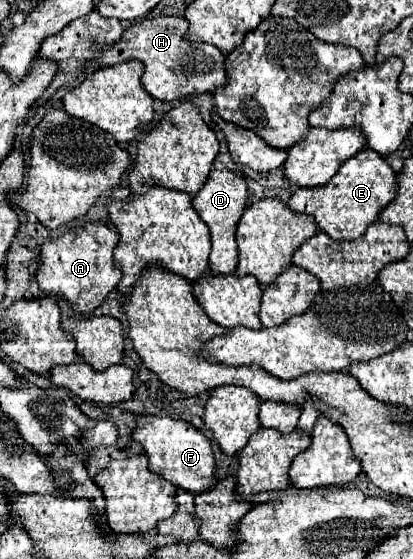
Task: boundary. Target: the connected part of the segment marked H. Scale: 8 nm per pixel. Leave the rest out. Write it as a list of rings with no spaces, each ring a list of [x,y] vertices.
[[[156,17],[156,19],[142,19],[140,23],[128,27],[122,37],[112,43],[108,49],[98,51],[94,61],[100,65],[116,65],[128,59],[138,59],[144,63],[142,85],[154,99],[174,101],[188,95],[198,93],[212,93],[214,89],[226,83],[224,73],[224,53],[206,43],[190,43],[184,39],[186,33],[186,19],[184,17]]]

